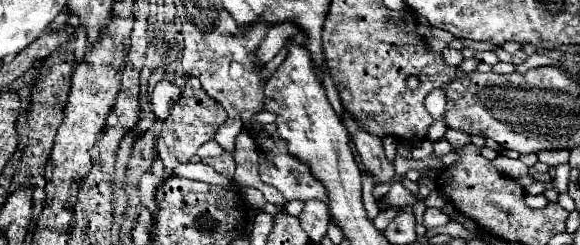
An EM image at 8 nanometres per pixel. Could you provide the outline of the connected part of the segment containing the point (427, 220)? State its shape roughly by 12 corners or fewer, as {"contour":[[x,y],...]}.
{"contour":[[426,209],[424,225],[428,229],[450,223],[442,209]]}

